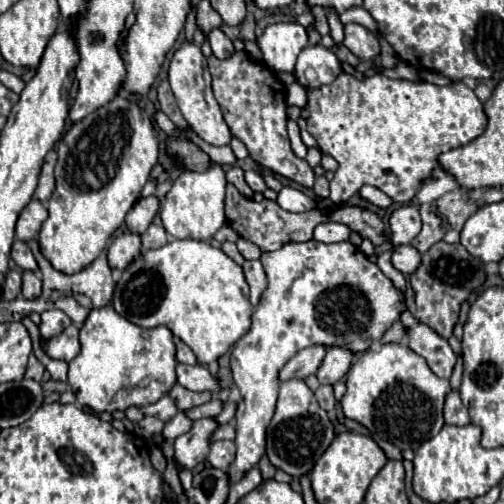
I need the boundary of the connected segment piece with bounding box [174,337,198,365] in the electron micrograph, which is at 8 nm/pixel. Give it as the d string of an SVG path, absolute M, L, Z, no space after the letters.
M178 337L174 339L174 343L176 343L176 359L178 359L178 363L186 363L186 365L196 365L198 363L192 349L186 343L182 343Z

